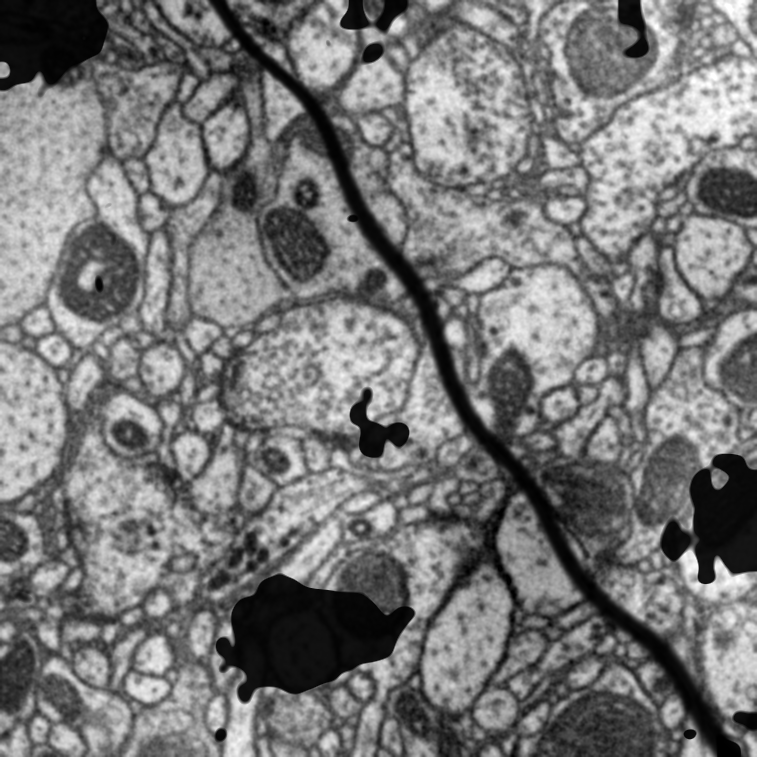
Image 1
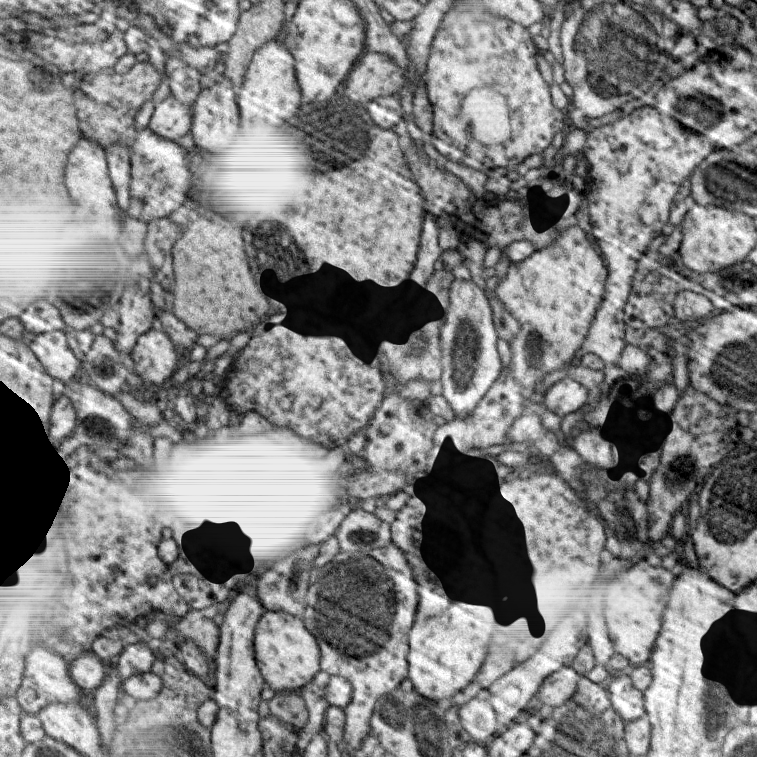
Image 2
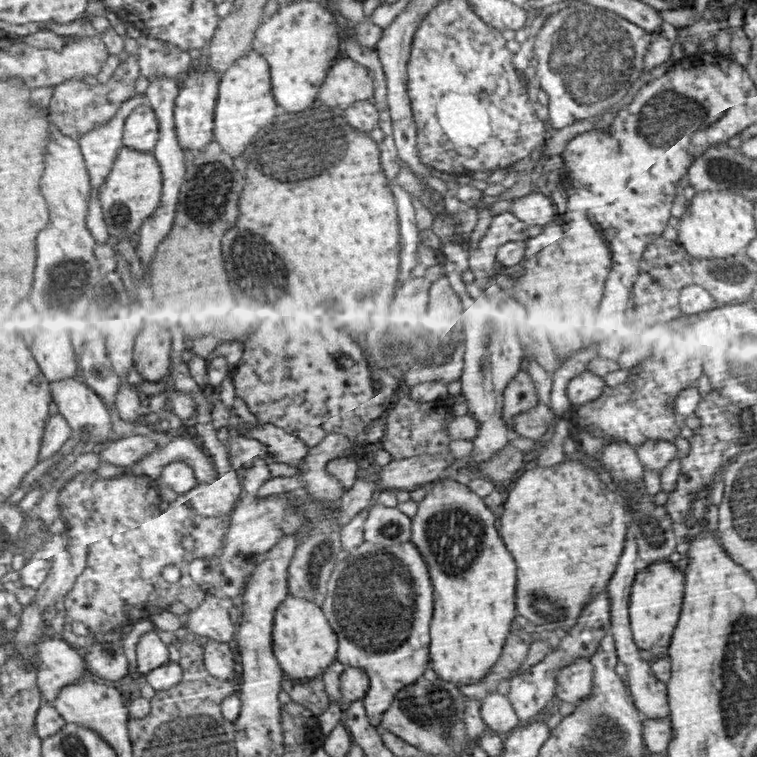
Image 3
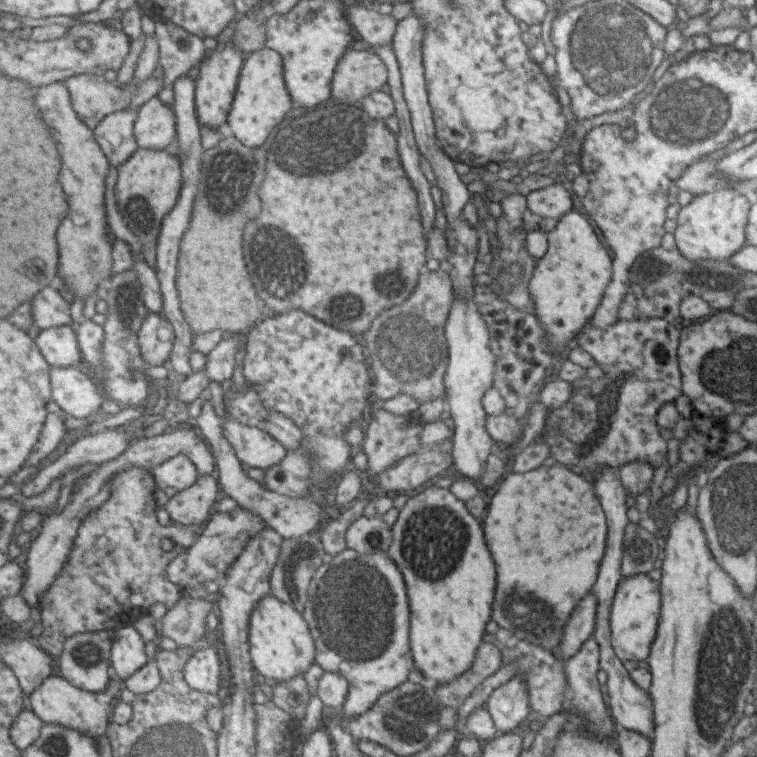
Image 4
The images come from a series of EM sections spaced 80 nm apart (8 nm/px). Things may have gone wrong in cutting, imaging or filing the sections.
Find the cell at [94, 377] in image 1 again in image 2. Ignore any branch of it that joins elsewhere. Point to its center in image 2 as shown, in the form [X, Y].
[62, 419]

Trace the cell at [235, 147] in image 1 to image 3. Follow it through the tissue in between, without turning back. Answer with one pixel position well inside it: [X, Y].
[194, 105]

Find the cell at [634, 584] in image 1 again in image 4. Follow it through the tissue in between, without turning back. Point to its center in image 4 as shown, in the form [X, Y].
[634, 616]

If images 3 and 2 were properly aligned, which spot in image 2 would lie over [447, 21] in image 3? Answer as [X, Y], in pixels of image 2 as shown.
[468, 14]

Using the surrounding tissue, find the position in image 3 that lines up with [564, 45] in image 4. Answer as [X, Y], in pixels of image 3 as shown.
[543, 52]

